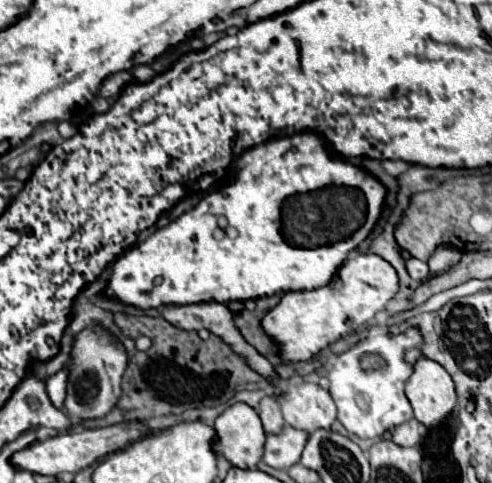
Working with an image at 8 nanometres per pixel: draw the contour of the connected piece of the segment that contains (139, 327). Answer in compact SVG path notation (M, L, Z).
M116 314L114 322L118 328L130 336L148 336L152 346L146 352L138 352L128 362L122 382L122 398L116 408L98 420L88 420L86 428L106 428L118 422L148 420L164 414L180 414L188 408L204 408L224 404L234 396L234 392L244 388L266 388L266 380L250 370L220 338L210 336L202 340L198 332L186 332L170 326L164 318L150 316L126 316Z

